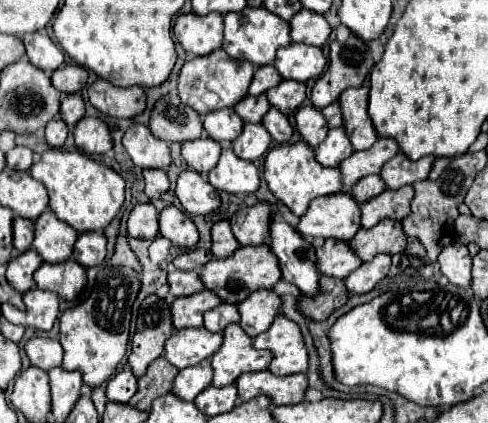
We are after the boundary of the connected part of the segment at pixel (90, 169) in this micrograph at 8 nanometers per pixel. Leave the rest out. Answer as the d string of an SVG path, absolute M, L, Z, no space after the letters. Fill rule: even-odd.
M51 148L31 166L29 172L35 180L45 184L49 192L49 208L57 214L57 218L73 226L79 234L107 228L125 202L125 180L107 164L85 158L81 152Z

